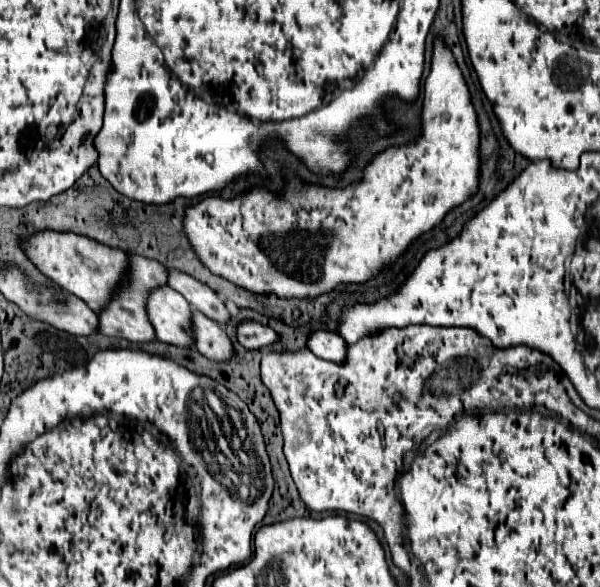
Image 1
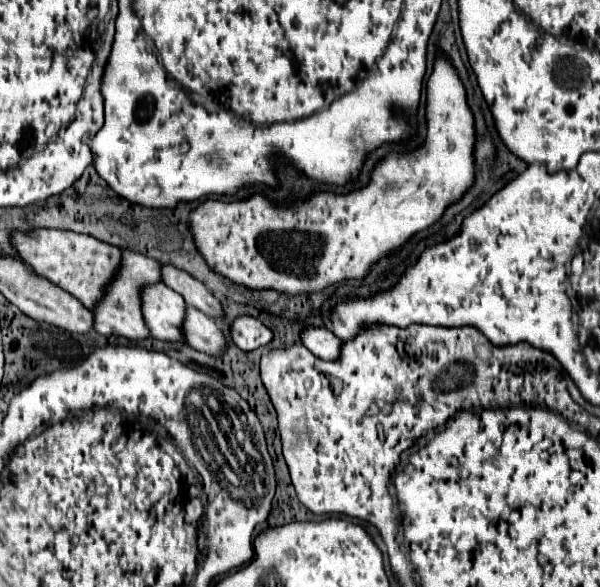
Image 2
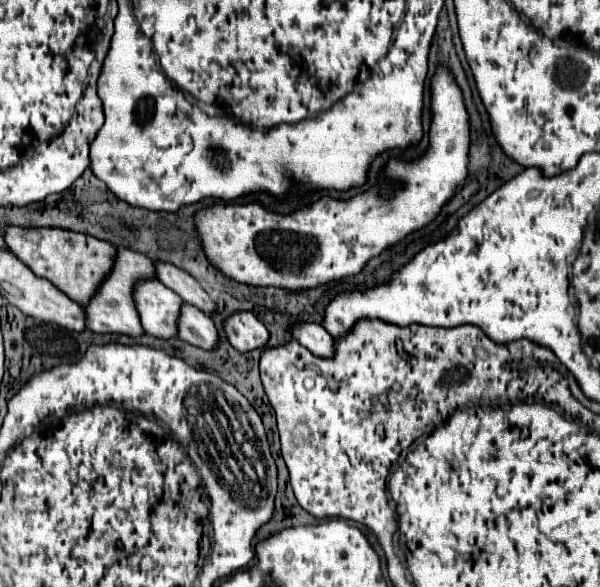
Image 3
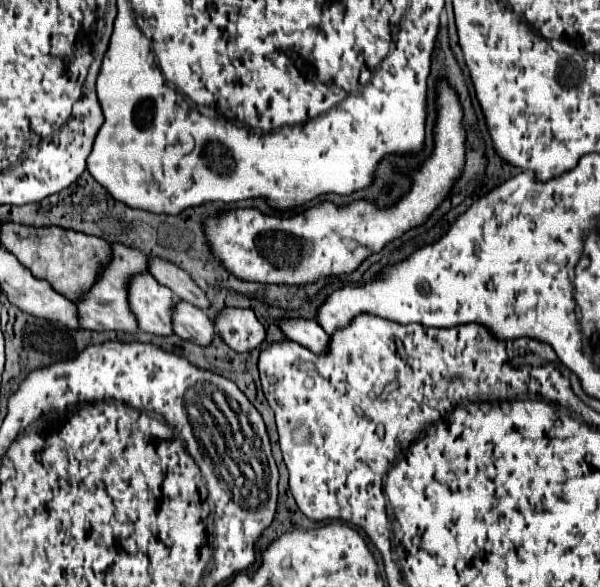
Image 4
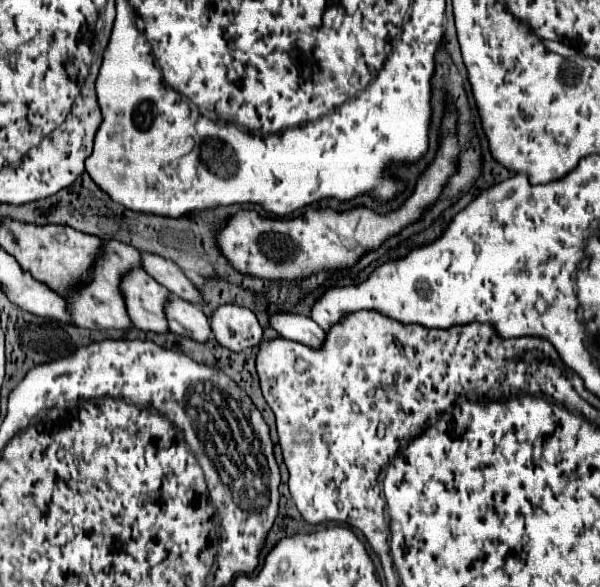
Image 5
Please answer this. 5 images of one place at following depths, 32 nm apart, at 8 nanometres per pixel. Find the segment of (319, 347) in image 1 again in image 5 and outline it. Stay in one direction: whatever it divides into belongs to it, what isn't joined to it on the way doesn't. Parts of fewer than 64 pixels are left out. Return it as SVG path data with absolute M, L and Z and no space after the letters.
M288 312L268 314L268 322L282 338L296 340L308 346L318 346L318 342L322 342L326 334L312 318L302 314L288 314Z

